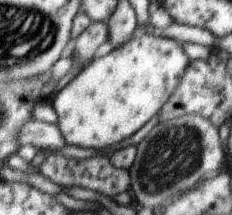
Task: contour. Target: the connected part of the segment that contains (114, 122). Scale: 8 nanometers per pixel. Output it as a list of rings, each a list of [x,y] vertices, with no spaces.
[[[153,33],[137,34],[109,54],[93,58],[53,100],[53,108],[58,116],[57,124],[63,136],[68,144],[83,148],[102,149],[123,142],[168,102],[167,98],[173,96],[189,64],[191,60],[185,54],[181,42],[169,37],[153,36]]]

